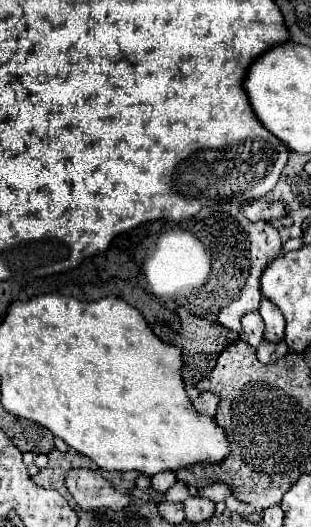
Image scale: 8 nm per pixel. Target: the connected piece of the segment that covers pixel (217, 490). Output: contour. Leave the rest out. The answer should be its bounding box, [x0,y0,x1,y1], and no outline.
[197,483,233,501]

